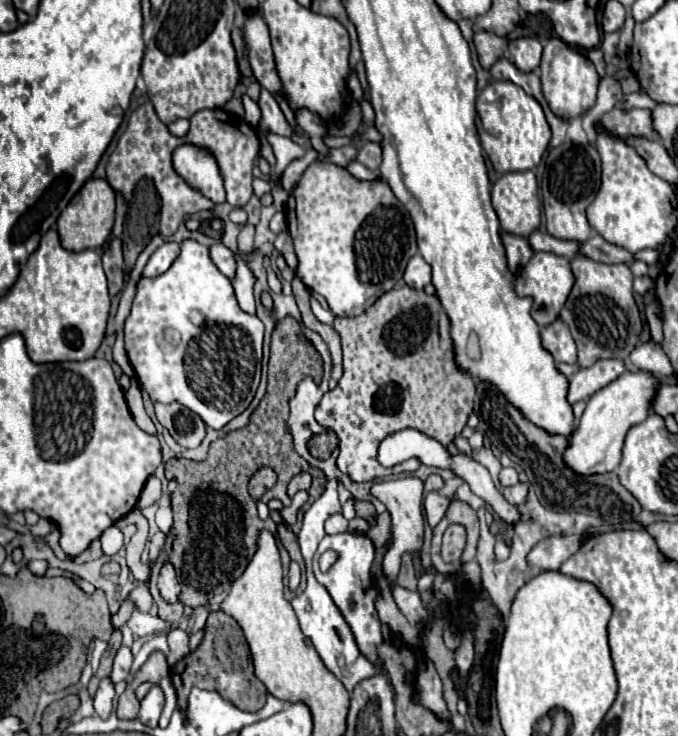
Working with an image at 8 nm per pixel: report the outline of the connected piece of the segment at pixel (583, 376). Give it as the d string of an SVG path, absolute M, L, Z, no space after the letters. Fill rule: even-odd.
M597 360L591 368L581 368L569 378L569 402L575 404L579 400L587 400L625 370L623 360Z

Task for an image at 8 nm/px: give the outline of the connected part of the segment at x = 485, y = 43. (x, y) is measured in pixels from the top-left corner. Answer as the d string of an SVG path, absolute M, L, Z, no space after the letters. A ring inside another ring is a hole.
M477 32L473 36L473 42L475 42L475 48L477 48L477 54L479 54L479 62L485 70L489 70L501 56L503 56L503 46L505 46L505 40L499 38L497 34L491 34L491 32Z

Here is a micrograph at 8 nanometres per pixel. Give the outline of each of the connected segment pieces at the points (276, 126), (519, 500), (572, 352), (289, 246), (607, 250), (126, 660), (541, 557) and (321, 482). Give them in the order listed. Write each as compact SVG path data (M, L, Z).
M261 90L259 108L261 108L261 114L263 114L263 118L261 118L261 130L263 130L263 132L271 130L271 132L281 134L281 136L287 136L287 138L291 138L291 136L295 134L295 130L293 130L291 124L287 122L283 110L279 108L279 104L277 104L277 100L273 98L271 92Z
M517 484L517 486L509 486L509 488L503 488L503 496L511 502L511 504L515 504L515 506L519 506L519 504L523 504L525 500L527 500L527 496L529 496L529 484Z
M557 318L549 326L541 328L541 336L543 336L543 346L553 354L553 358L557 362L565 362L565 364L577 362L575 340L569 332L569 326L565 326L565 322L561 322L561 318Z
M281 232L275 240L279 252L285 256L287 260L287 266L289 268L297 268L297 256L295 256L295 250L293 250L293 240L291 240L291 234L289 232Z
M593 236L581 244L581 254L595 260L595 262L605 262L605 264L631 264L635 258L631 252L625 248L619 248L615 244L605 242L601 236Z
M121 646L117 650L117 656L113 660L113 668L111 668L111 682L117 684L117 682L123 682L129 678L129 672L131 672L131 664L133 664L133 654L127 646Z
M551 536L539 542L529 554L529 566L541 570L557 570L569 556L581 548L579 536Z
M311 468L309 474L313 476L313 484L311 484L311 488L309 488L309 502L313 502L313 500L317 500L317 498L325 492L327 478L325 478L325 474L323 474L319 468Z

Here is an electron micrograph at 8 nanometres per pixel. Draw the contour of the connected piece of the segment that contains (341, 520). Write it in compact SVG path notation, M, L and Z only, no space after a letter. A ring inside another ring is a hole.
M339 512L339 514L331 514L325 522L325 532L327 534L341 534L347 530L347 518Z

